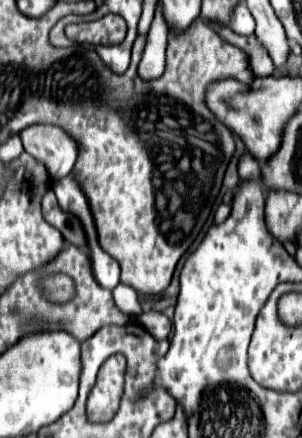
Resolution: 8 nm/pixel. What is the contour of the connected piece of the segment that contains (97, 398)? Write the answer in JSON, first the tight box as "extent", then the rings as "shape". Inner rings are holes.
{"extent":[88,354,126,422],"shape":[[[114,354],[106,360],[98,371],[98,388],[92,388],[88,396],[88,418],[92,422],[110,420],[120,406],[124,392],[124,376],[126,358],[122,354]]]}

